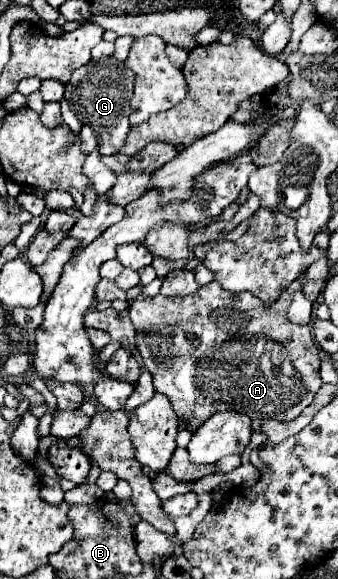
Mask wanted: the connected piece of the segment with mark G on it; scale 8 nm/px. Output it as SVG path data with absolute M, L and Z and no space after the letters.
M113 56L103 60L91 60L81 70L73 72L71 82L65 86L65 98L71 104L71 110L79 114L83 122L87 122L91 128L95 128L99 142L101 142L101 154L115 156L119 154L119 148L125 144L125 136L129 134L129 100L133 94L133 72L129 72L123 62L115 60Z

